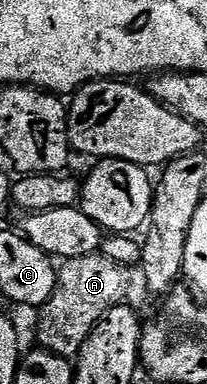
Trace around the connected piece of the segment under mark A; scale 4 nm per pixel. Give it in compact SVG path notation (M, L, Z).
M102 252L64 260L58 268L58 284L46 305L38 310L37 339L42 350L66 359L76 358L93 329L113 308L120 306L131 287L131 271L110 261Z

